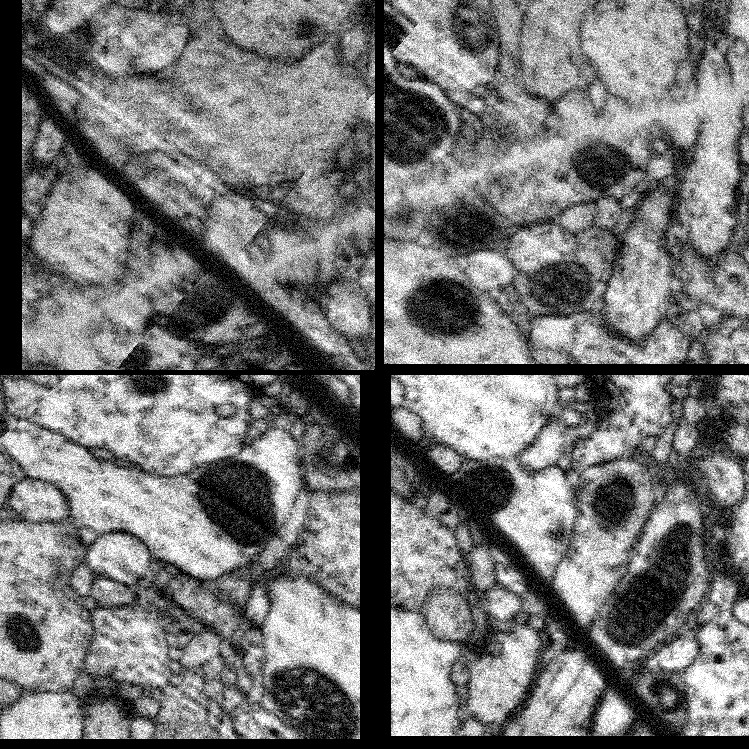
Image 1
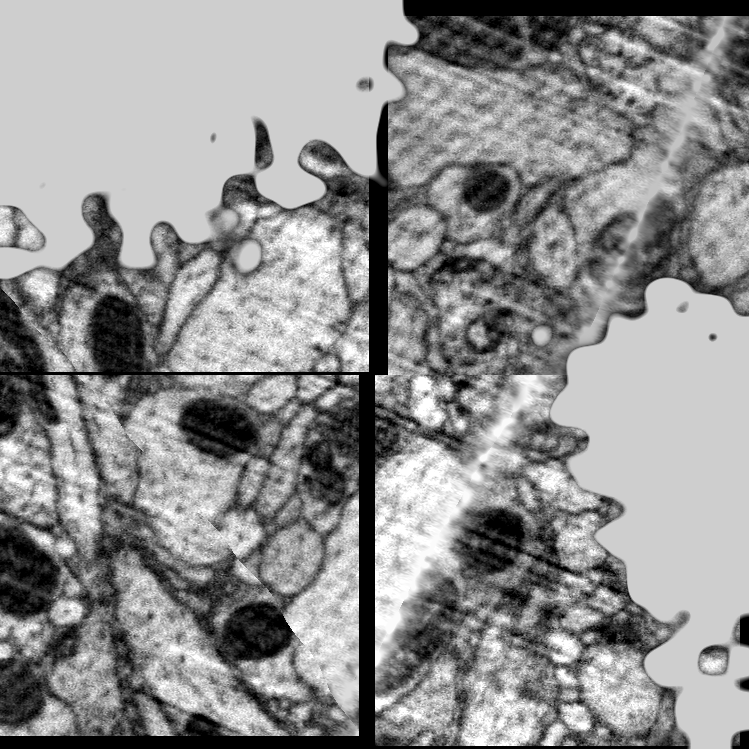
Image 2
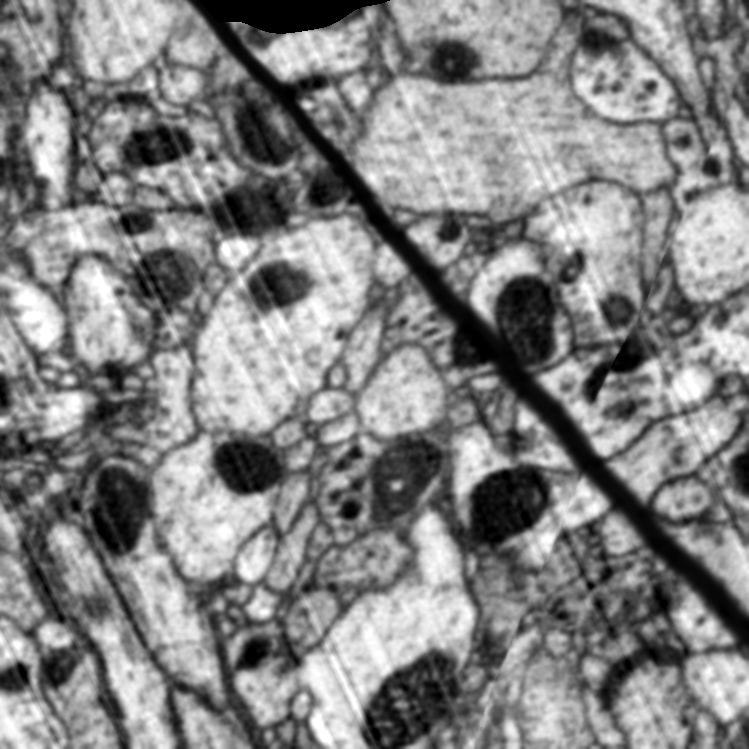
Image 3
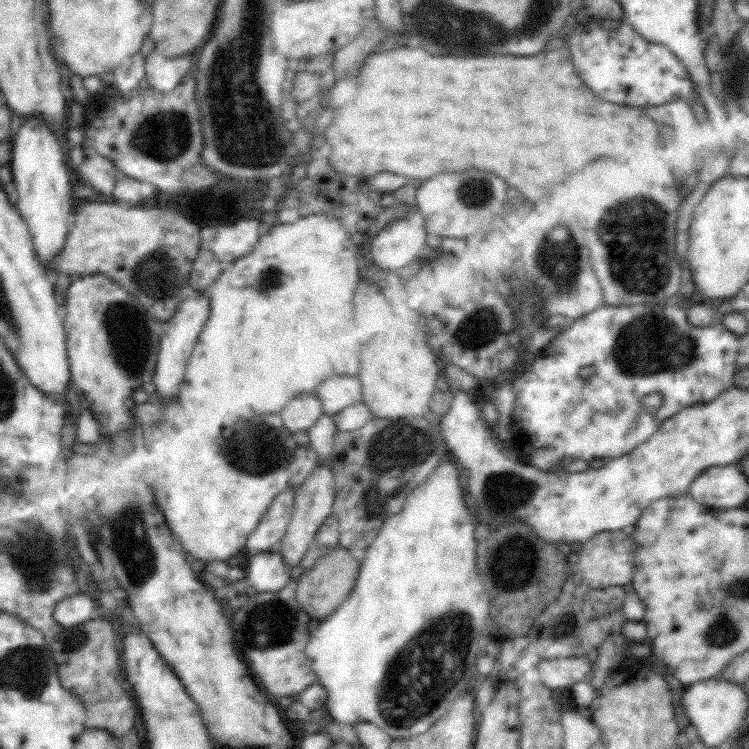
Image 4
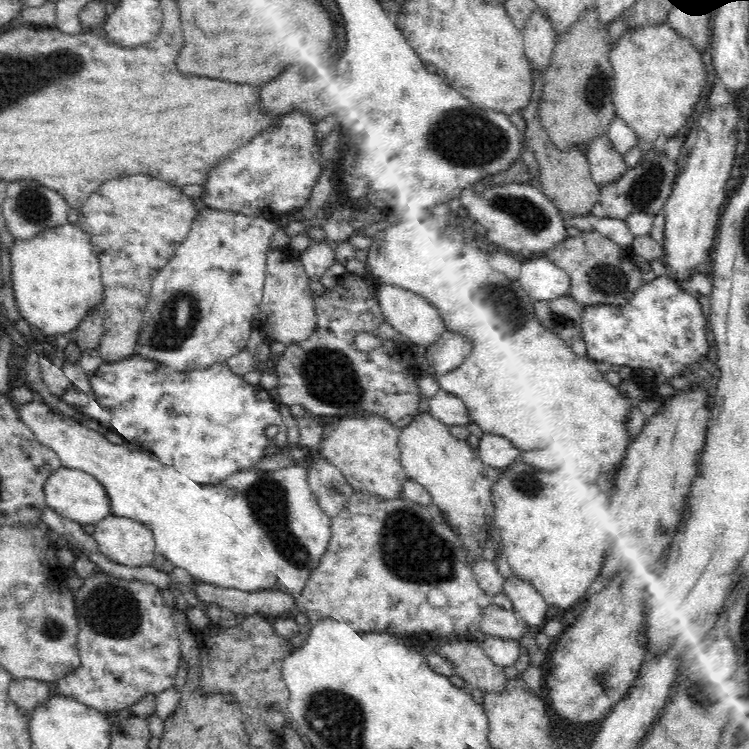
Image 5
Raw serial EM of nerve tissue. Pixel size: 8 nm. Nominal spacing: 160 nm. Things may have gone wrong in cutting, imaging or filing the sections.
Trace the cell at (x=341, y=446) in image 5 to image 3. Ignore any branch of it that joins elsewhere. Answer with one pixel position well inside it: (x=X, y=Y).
(x=403, y=396)

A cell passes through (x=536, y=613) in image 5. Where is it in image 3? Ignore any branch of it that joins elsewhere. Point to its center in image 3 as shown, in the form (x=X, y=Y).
(x=255, y=559)

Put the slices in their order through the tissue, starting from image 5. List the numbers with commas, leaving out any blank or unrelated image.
5, 1, 3, 4, 2

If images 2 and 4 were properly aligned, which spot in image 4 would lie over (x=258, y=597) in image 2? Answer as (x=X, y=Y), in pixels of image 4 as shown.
(x=275, y=585)

